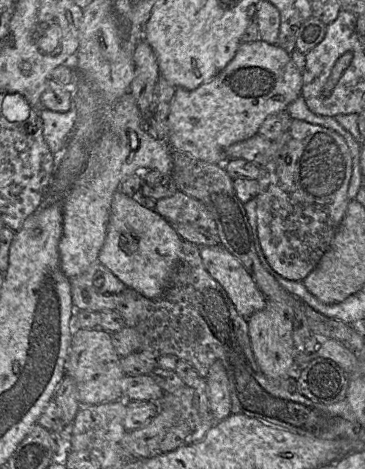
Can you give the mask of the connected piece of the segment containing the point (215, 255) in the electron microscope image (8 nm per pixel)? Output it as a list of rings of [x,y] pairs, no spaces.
[[[220,243],[199,247],[206,271],[223,287],[237,312],[248,319],[262,310],[267,298],[242,263]]]

